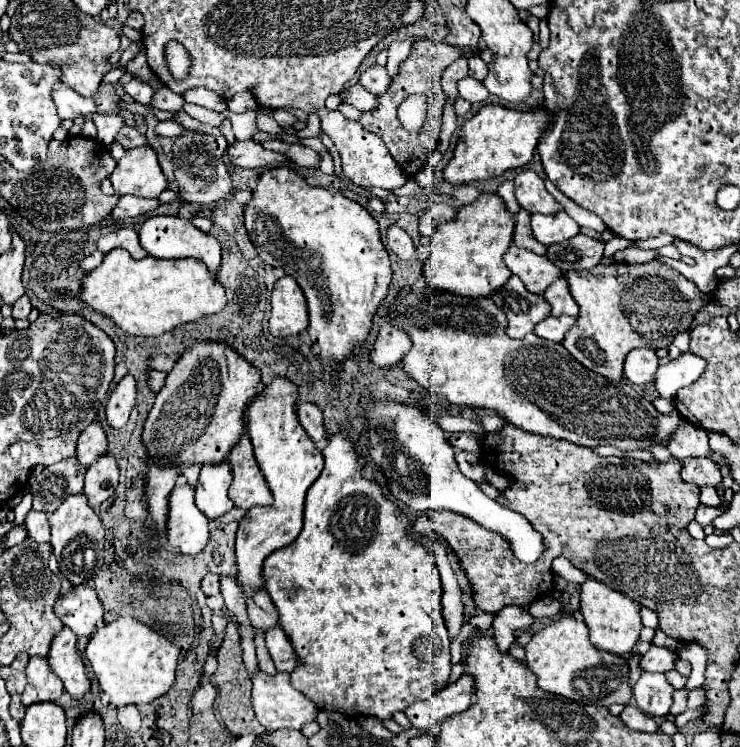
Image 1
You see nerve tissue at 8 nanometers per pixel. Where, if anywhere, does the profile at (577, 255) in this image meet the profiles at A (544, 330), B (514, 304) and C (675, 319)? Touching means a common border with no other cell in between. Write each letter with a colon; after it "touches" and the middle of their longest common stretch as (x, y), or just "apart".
A: apart
B: apart
C: touches (582, 269)

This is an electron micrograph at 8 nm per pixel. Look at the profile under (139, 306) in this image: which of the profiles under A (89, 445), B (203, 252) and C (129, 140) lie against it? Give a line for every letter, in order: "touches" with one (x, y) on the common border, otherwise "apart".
A: apart
B: touches (184, 258)
C: apart

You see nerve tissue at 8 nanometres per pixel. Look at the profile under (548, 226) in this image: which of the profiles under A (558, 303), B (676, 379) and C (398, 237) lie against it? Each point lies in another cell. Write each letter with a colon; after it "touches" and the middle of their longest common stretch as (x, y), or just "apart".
A: apart
B: apart
C: apart

